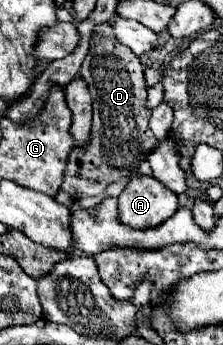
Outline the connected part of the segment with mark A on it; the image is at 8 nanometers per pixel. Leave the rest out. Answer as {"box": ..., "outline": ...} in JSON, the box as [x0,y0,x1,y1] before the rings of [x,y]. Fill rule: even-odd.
{"box":[119,176,177,230],"outline":[[[135,176],[119,194],[121,224],[147,230],[163,224],[177,212],[177,196],[153,176]]]}

